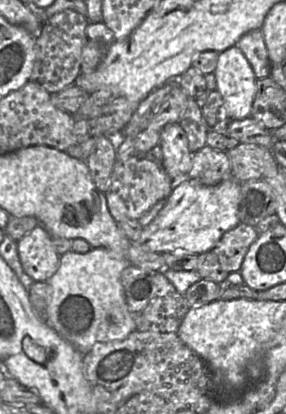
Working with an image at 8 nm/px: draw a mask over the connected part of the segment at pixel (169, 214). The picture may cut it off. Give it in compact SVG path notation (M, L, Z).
M233 177L215 186L205 186L191 178L182 183L172 180L172 191L166 205L132 244L155 253L178 249L194 254L212 251L227 231L241 223L238 216L240 186L241 183Z

